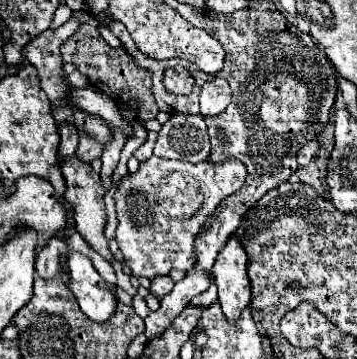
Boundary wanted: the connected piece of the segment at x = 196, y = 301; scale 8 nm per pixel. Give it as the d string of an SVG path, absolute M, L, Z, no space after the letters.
M211 282L211 286L209 286L207 292L203 292L201 296L195 296L195 298L191 300L191 306L209 306L209 304L213 304L215 300L217 300L217 286Z

